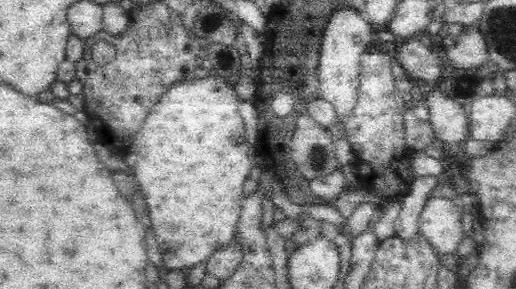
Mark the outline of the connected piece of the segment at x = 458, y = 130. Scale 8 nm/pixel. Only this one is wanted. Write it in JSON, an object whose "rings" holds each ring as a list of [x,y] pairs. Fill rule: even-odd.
{"rings":[[[434,85],[430,92],[426,92],[426,102],[423,103],[428,110],[428,122],[432,130],[447,146],[458,141],[466,140],[467,113],[462,105]]]}

